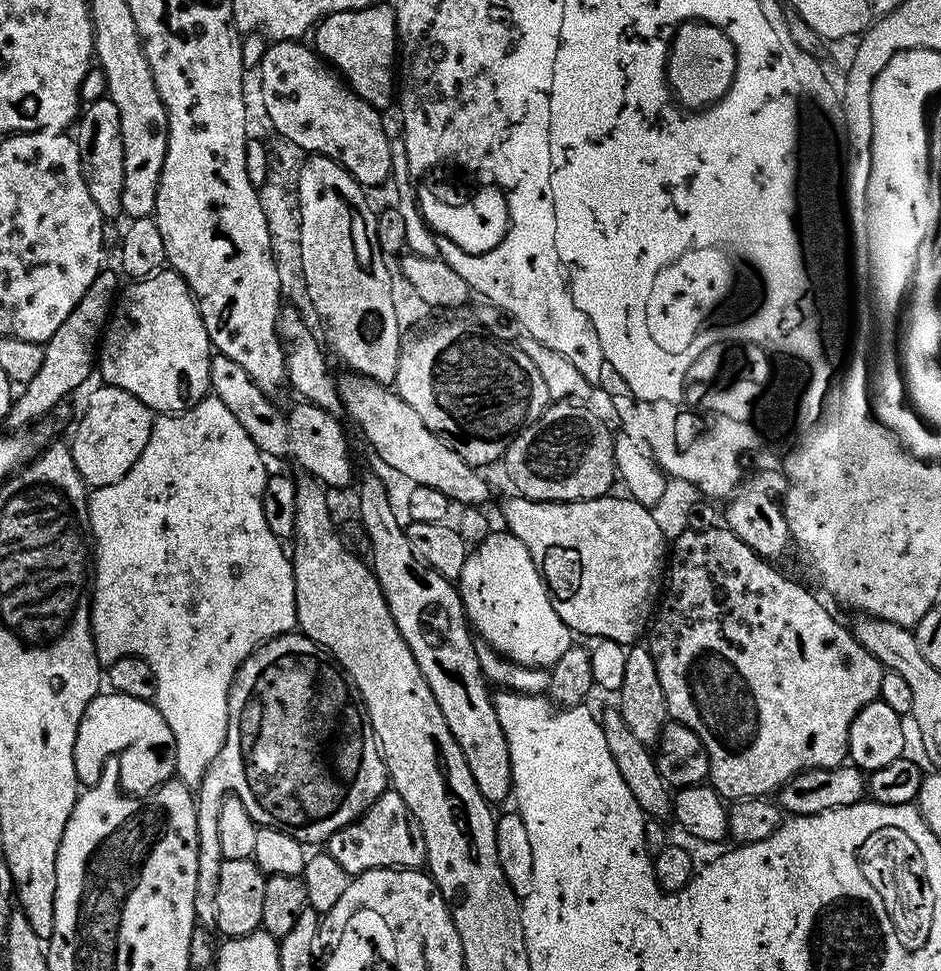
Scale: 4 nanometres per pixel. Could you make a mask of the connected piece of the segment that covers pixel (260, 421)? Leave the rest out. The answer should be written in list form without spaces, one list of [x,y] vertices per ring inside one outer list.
[[[219,354],[212,358],[211,391],[222,402],[226,402],[226,407],[234,413],[238,422],[242,422],[246,434],[254,438],[261,452],[269,457],[289,456],[290,459],[297,460],[308,471],[305,473],[311,479],[320,481],[325,489],[348,488],[352,484],[352,452],[348,449],[348,436],[333,413],[300,402],[287,416],[272,401],[275,399],[260,389],[250,374],[242,370],[242,366],[238,366],[238,362],[230,362],[230,358]]]

